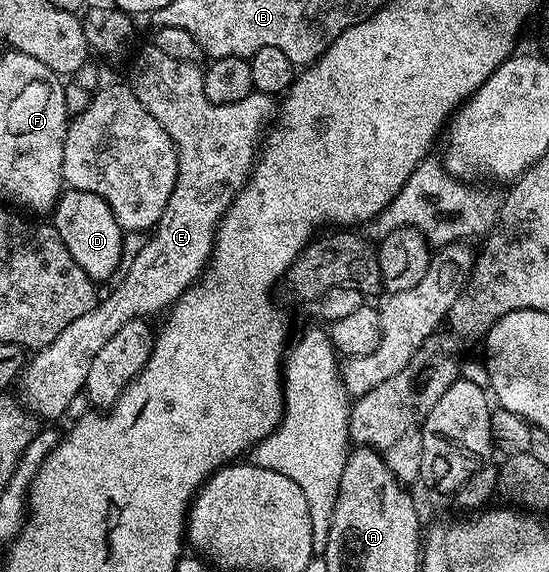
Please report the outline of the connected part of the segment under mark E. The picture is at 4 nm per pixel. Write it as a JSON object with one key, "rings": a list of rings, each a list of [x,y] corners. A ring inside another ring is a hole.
{"rings":[[[147,47],[136,55],[127,81],[138,101],[170,135],[178,153],[177,181],[161,219],[150,232],[145,247],[137,253],[133,263],[126,266],[115,289],[104,300],[102,298],[96,302],[88,313],[81,315],[81,319],[73,319],[73,323],[69,323],[69,327],[65,327],[65,331],[61,331],[61,335],[53,339],[53,343],[49,343],[44,349],[34,350],[32,357],[35,358],[28,365],[22,366],[17,378],[18,400],[26,406],[32,417],[44,417],[47,423],[55,423],[51,421],[57,420],[74,403],[75,396],[84,392],[89,367],[93,364],[93,355],[97,355],[97,351],[105,347],[112,335],[135,317],[149,317],[149,314],[159,310],[162,312],[173,305],[180,295],[199,279],[214,249],[219,221],[254,168],[257,146],[263,135],[261,129],[270,118],[274,118],[277,111],[276,102],[274,105],[274,98],[270,94],[254,91],[240,102],[213,103],[205,95],[203,72],[194,62],[173,59],[170,55],[165,55],[165,51],[157,51],[153,47]]]}

